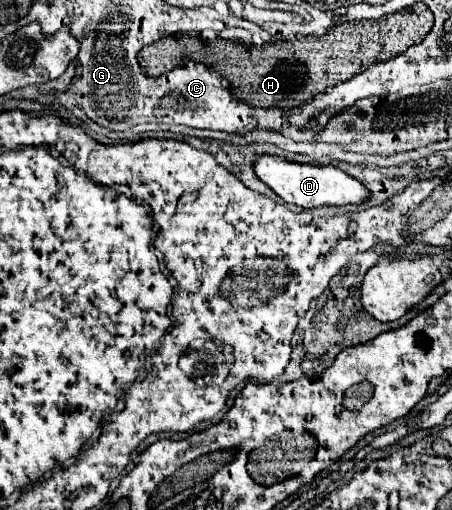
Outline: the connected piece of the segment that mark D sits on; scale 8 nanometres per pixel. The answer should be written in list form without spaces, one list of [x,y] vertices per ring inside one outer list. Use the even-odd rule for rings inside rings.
[[[259,155],[253,163],[255,175],[271,187],[285,203],[313,209],[321,205],[345,205],[345,203],[361,203],[369,197],[369,191],[351,175],[345,171],[333,167],[333,165],[305,165],[305,163],[293,163],[279,155]]]

